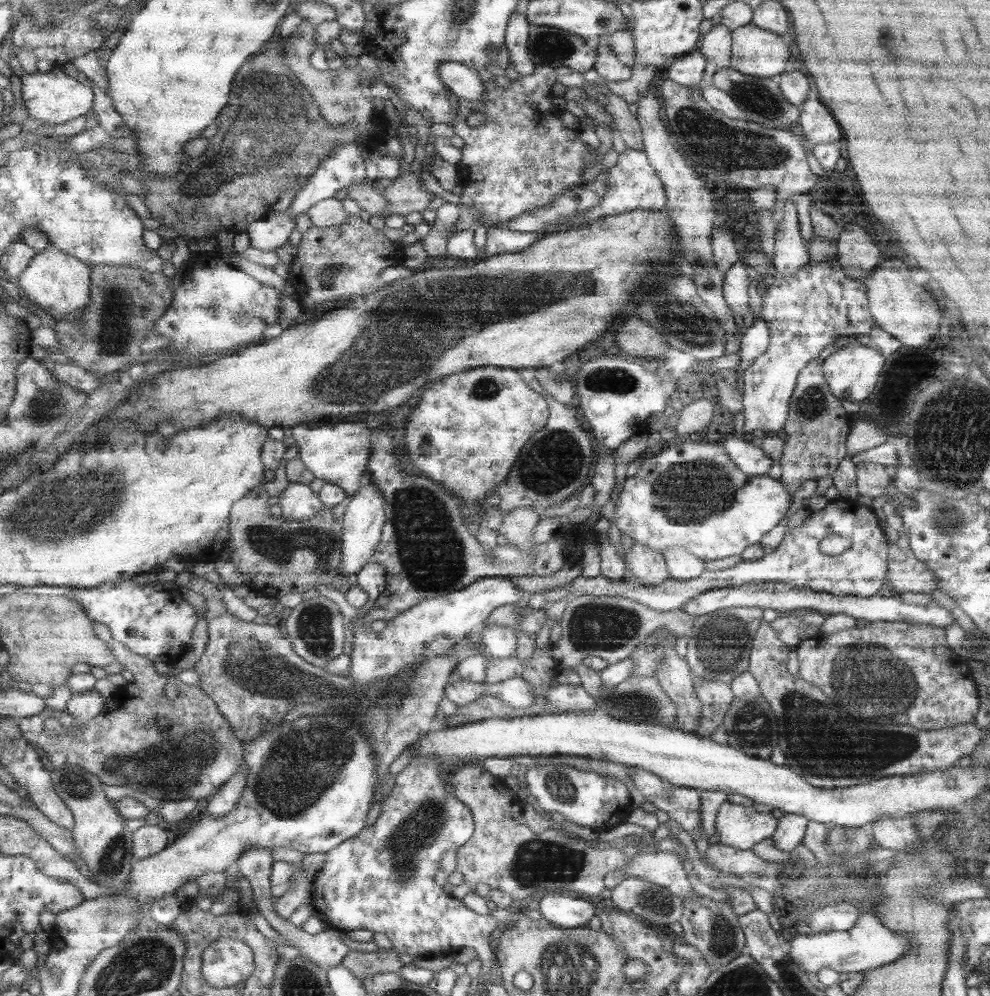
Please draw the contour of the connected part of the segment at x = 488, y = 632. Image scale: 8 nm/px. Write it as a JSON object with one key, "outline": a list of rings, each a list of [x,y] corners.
{"outline":[[[485,623],[481,643],[485,646],[485,652],[495,657],[507,658],[517,652],[517,634],[508,626]]]}

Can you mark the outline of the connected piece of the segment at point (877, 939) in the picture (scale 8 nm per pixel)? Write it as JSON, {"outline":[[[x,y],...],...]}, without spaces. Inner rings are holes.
{"outline":[[[861,906],[861,911],[857,915],[855,924],[847,931],[830,931],[813,934],[811,936],[797,935],[793,937],[784,949],[789,959],[810,976],[821,969],[829,968],[838,974],[863,973],[891,964],[899,956],[907,954],[909,941],[901,937],[899,933],[891,933],[886,925],[881,924],[873,912]]]}

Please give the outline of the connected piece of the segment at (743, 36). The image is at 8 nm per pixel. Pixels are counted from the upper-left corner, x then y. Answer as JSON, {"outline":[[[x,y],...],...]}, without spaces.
{"outline":[[[751,23],[730,29],[730,33],[729,68],[762,79],[777,77],[783,72],[789,50],[781,36]]]}

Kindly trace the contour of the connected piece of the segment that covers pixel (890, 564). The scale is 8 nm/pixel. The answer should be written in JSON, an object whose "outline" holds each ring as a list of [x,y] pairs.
{"outline":[[[906,534],[898,535],[895,543],[888,544],[884,591],[897,596],[906,592],[931,594],[936,588],[933,573],[911,554]]]}

